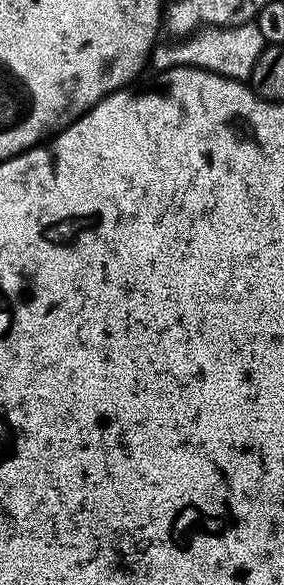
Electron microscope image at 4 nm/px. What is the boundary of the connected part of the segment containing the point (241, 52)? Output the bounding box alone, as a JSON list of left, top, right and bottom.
[151,22,266,81]

